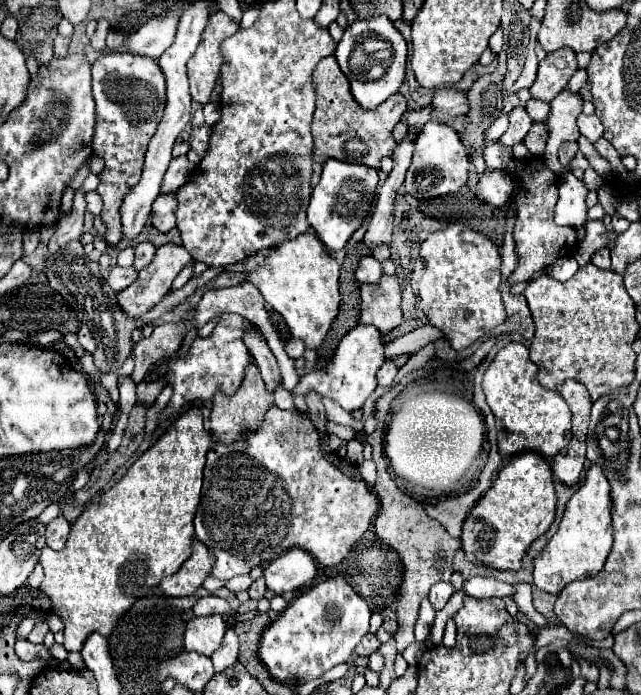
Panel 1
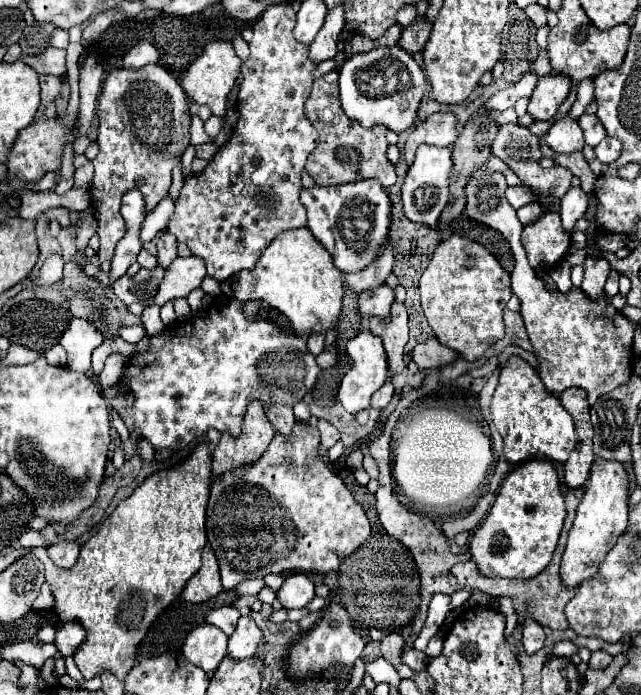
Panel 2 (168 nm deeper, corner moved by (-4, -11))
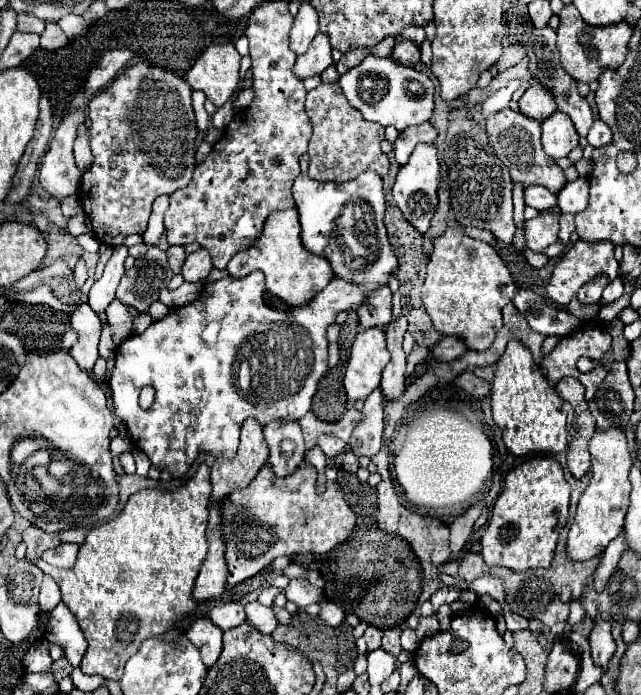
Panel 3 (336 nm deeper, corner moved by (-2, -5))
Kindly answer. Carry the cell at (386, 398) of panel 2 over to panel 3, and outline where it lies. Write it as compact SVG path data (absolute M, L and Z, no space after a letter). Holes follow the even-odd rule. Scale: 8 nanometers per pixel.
M375 388L373 394L365 400L363 420L353 430L349 438L349 446L357 456L373 456L381 448L381 434L383 434L383 390Z

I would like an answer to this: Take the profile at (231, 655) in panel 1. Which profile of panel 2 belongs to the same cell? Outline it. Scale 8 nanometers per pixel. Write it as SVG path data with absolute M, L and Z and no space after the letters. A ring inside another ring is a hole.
M249 614L241 616L235 632L229 636L229 654L227 656L233 656L233 660L243 660L247 656L255 656L261 638L263 638L263 632L251 620L251 616Z

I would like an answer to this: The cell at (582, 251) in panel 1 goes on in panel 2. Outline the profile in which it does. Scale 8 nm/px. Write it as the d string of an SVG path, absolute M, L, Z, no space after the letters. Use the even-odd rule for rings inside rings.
M587 258L583 266L585 266L585 278L583 278L581 290L587 298L599 300L605 294L603 286L607 282L611 266L605 258Z

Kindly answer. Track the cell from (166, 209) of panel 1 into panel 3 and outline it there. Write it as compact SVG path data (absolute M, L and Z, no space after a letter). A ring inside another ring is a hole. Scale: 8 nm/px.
M169 246L167 248L167 258L169 258L169 266L173 270L173 274L179 274L179 268L183 264L183 260L187 258L183 246Z

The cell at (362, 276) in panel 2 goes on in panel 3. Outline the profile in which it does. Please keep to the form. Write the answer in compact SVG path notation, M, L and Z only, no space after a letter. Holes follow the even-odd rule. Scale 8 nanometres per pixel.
M251 272L249 276L245 276L243 280L235 280L235 278L223 278L211 284L205 284L205 288L201 290L199 298L187 306L181 308L173 308L163 320L153 322L143 334L133 334L131 338L127 338L119 348L117 348L117 360L115 360L115 370L111 374L109 380L109 388L111 388L111 400L113 400L113 410L115 416L121 418L125 422L125 426L129 428L129 434L135 442L137 448L141 448L149 460L153 462L153 466L157 468L167 468L173 476L183 476L187 472L187 468L195 462L195 458L199 456L199 452L211 452L213 456L225 456L225 458L233 458L239 446L239 430L245 418L257 418L263 426L269 424L271 420L299 420L301 416L305 416L311 408L311 398L317 392L317 382L319 378L327 372L327 338L325 338L325 330L329 324L335 322L335 316L341 310L349 310L349 308L357 308L361 302L365 302L363 298L363 288L355 286L353 282L343 282L341 278L333 278L331 284L321 290L307 306L303 308L293 308L289 312L277 312L271 310L269 306L265 306L263 300L263 286L265 286L265 278L261 272ZM141 386L153 386L155 388L155 402L151 404L151 408L143 410L137 402Z

